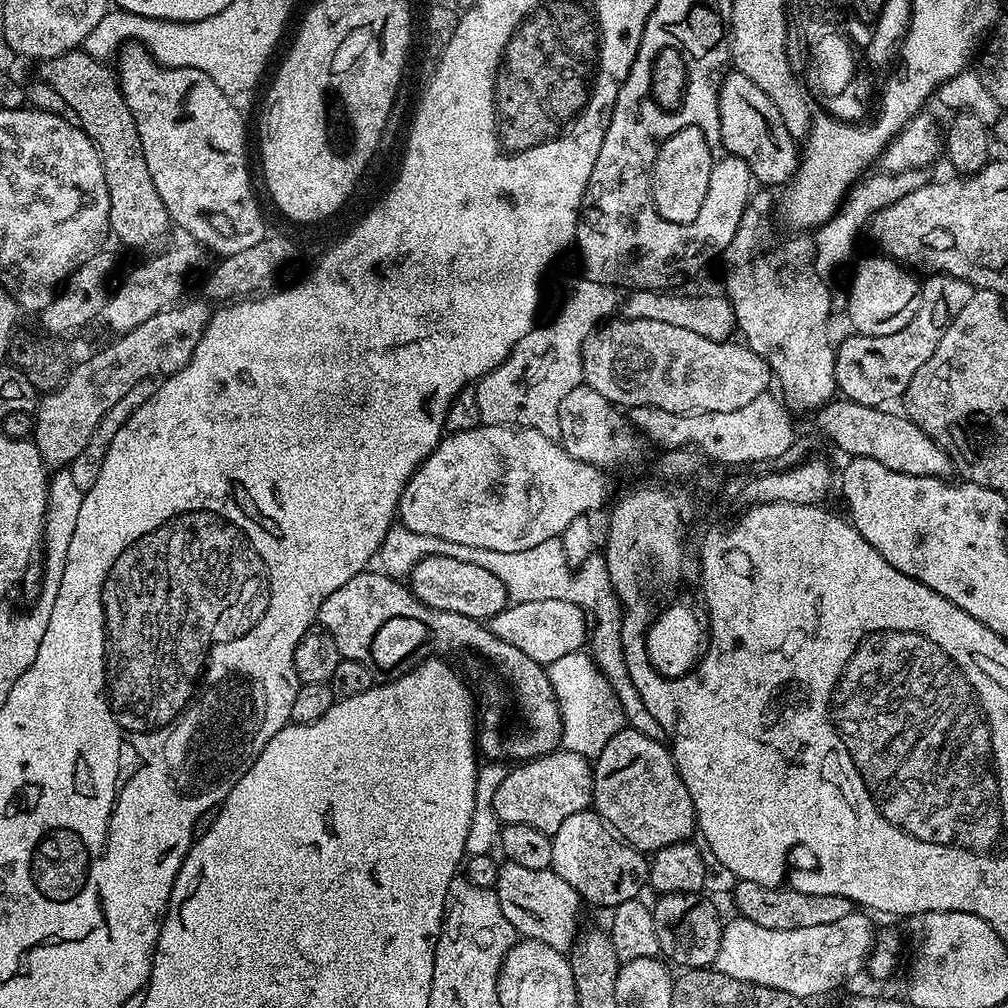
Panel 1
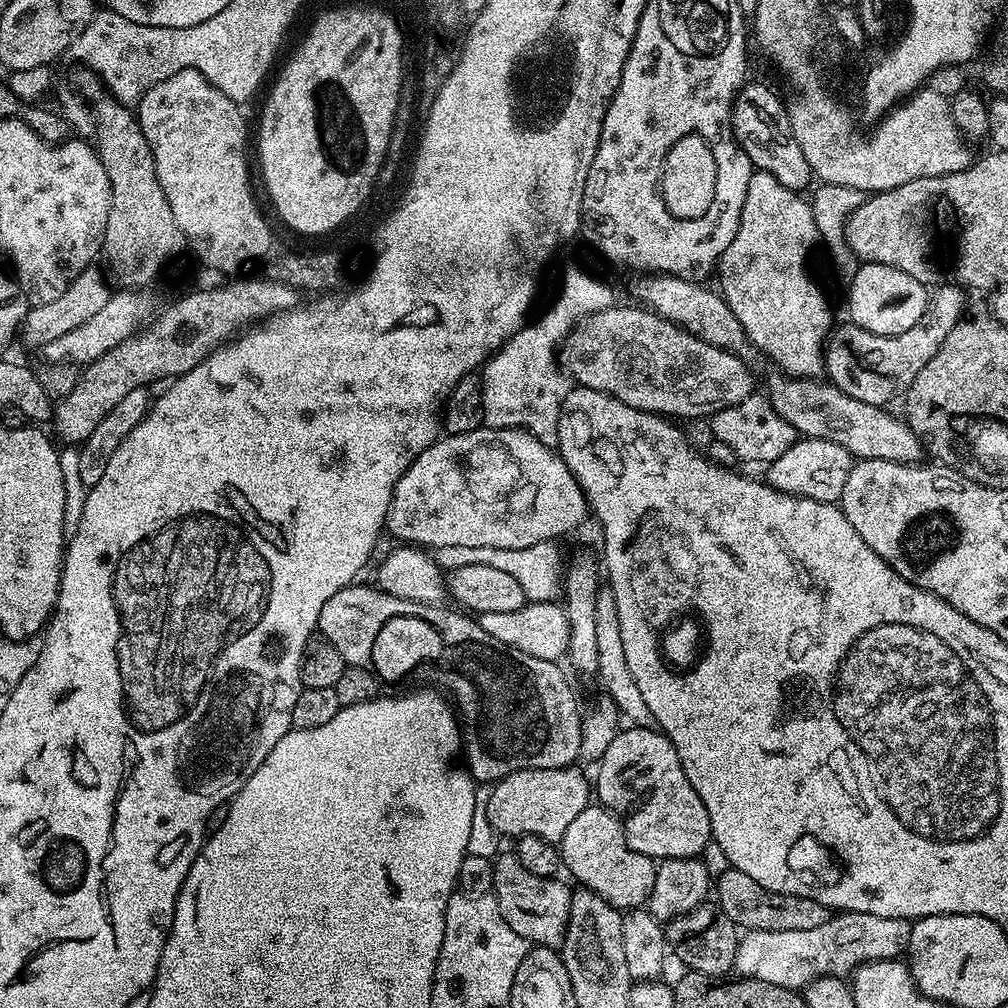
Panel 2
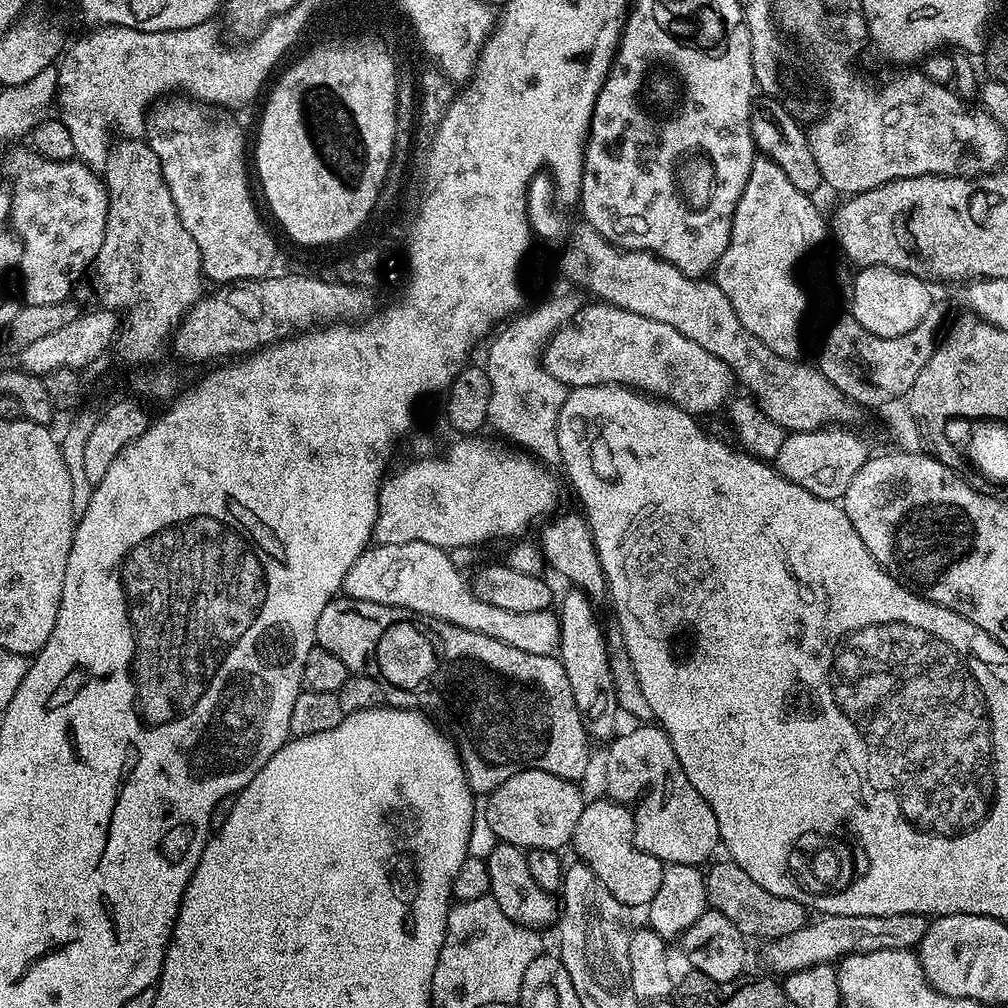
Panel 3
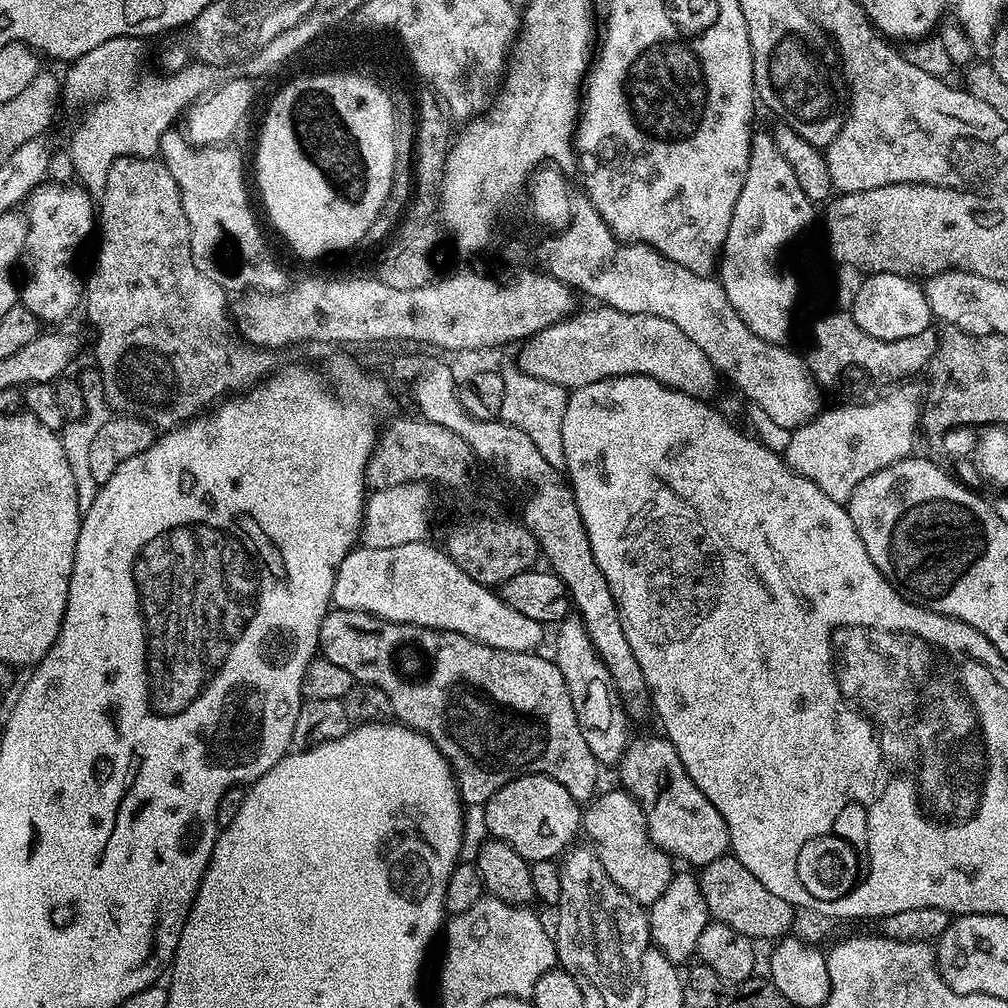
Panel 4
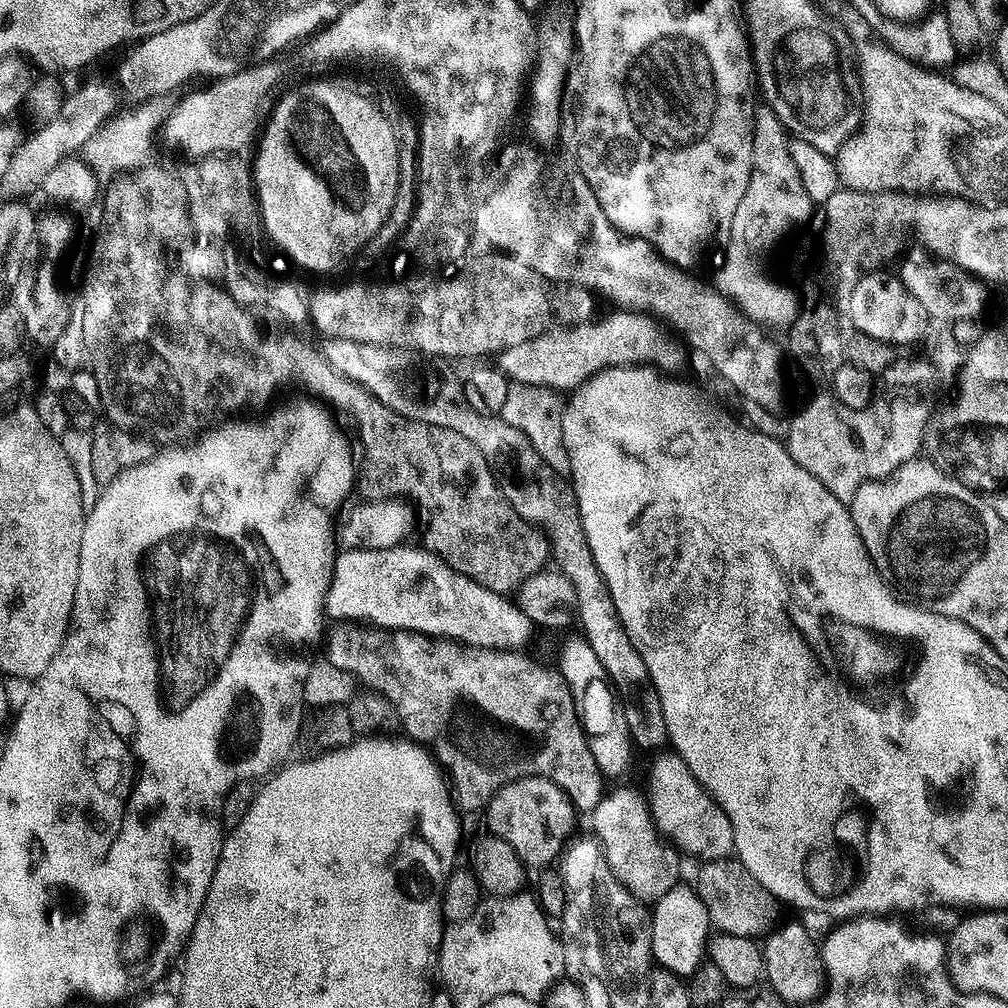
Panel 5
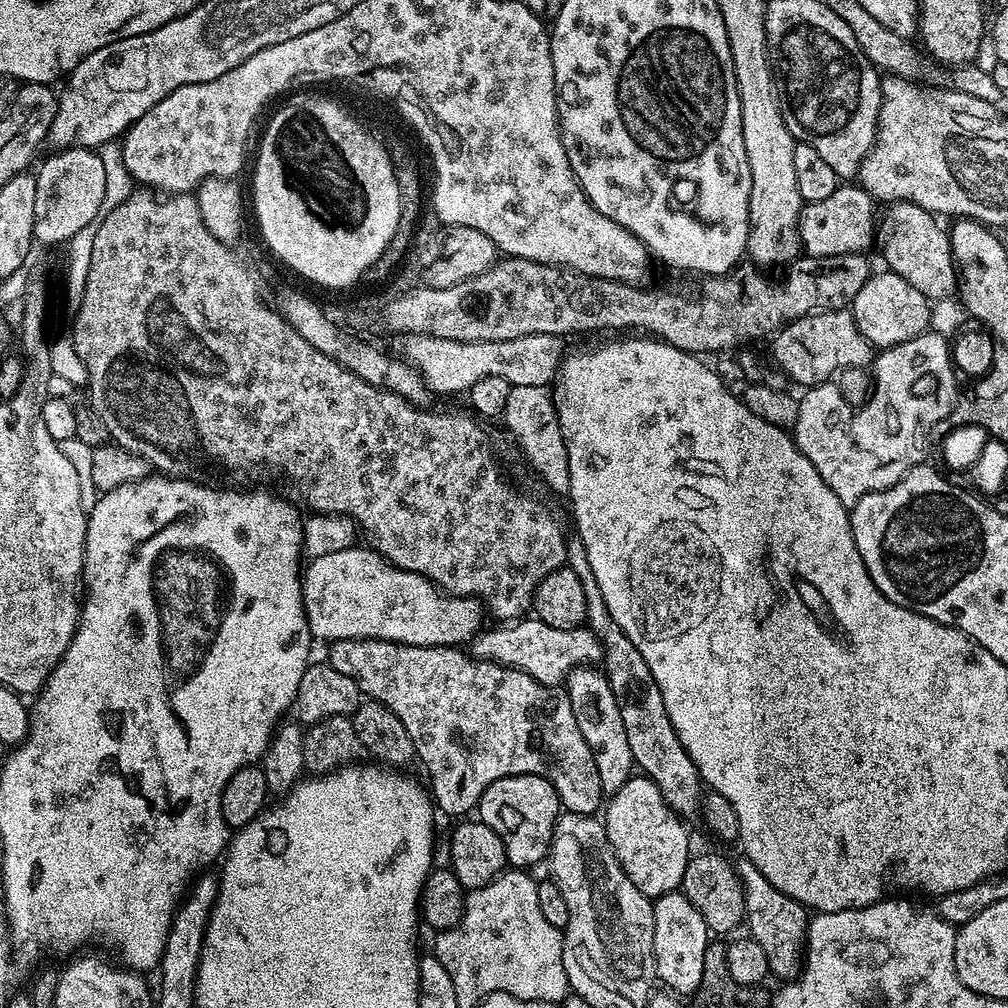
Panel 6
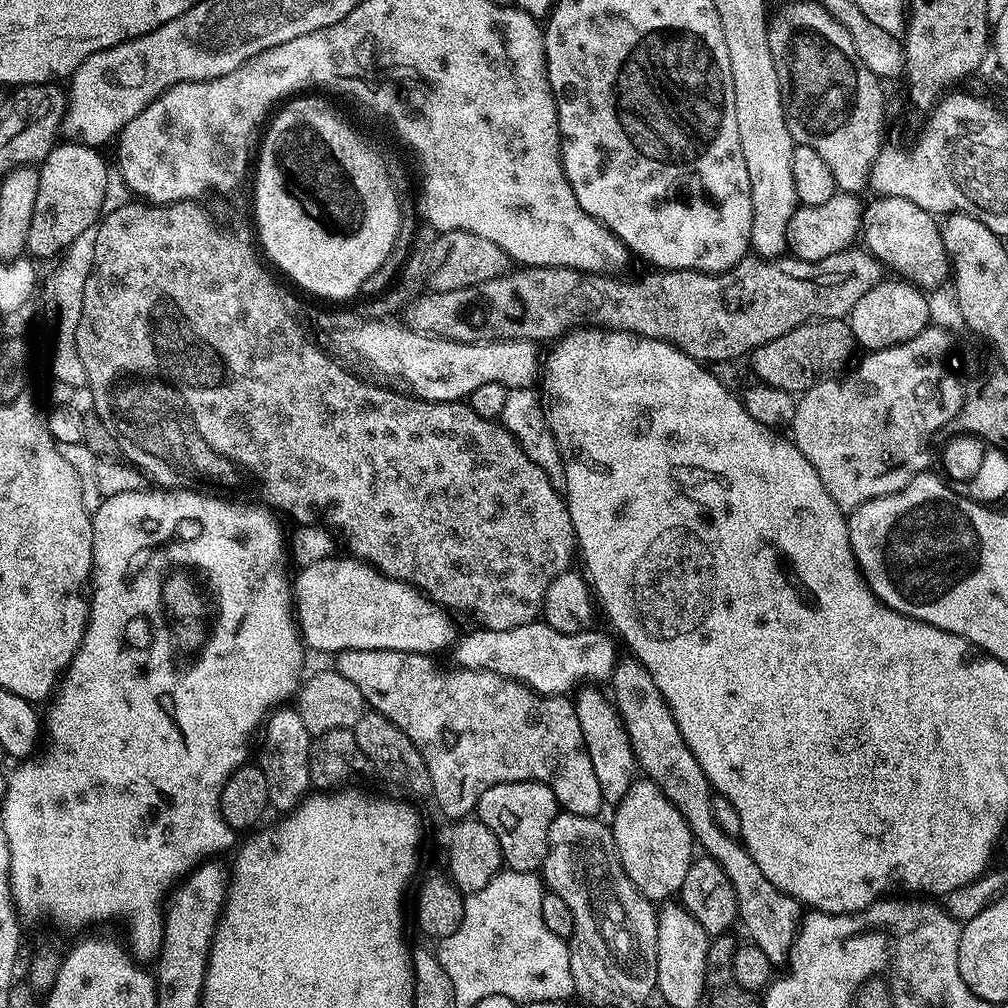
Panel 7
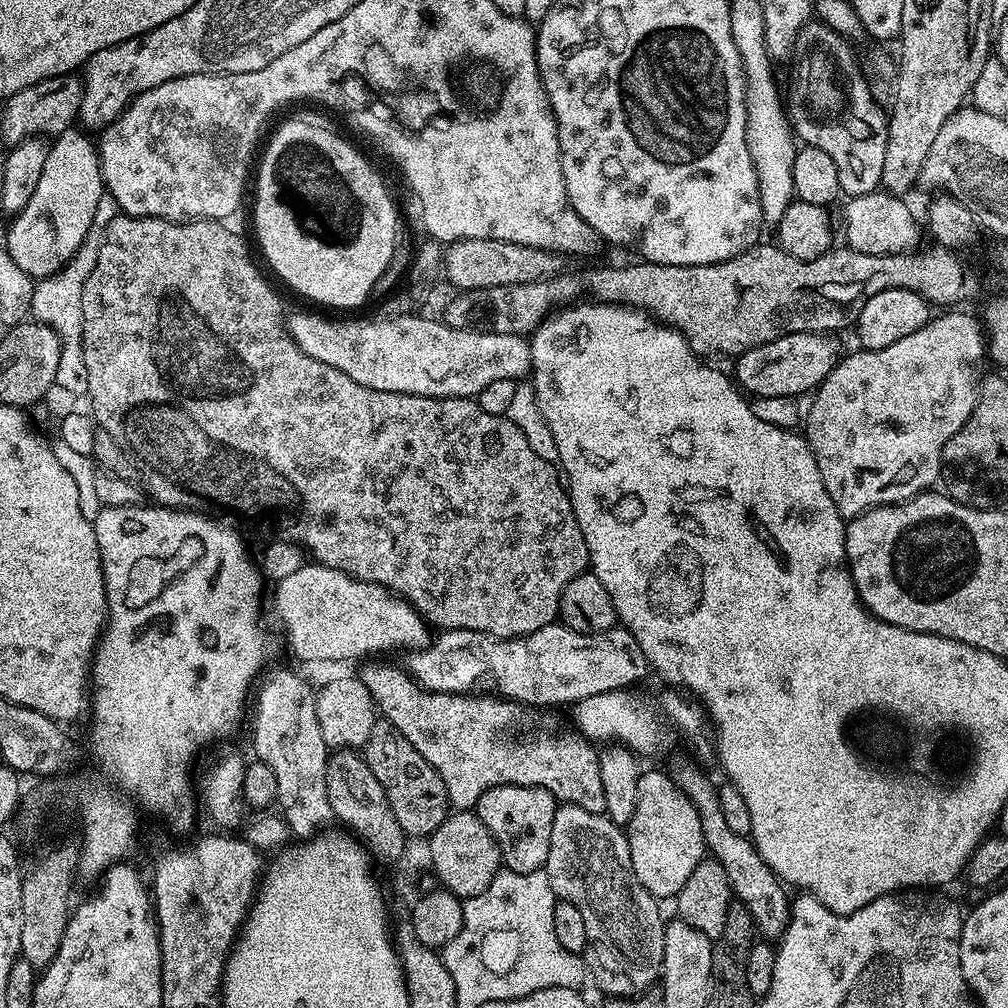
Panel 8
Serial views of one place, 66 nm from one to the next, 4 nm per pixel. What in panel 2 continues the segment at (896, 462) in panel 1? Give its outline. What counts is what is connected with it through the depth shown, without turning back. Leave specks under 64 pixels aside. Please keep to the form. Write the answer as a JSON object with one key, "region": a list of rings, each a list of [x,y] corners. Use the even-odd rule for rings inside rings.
{"region":[[[779,370],[773,371],[773,376],[768,380],[767,400],[772,404],[772,409],[801,436],[810,440],[829,440],[846,449],[856,460],[885,460],[886,462],[898,462],[899,464],[921,463],[920,444],[921,437],[899,415],[891,416],[879,404],[870,402],[858,402],[858,398],[850,398],[842,390],[838,390],[835,384],[823,382],[816,384],[812,378],[793,378]]]}

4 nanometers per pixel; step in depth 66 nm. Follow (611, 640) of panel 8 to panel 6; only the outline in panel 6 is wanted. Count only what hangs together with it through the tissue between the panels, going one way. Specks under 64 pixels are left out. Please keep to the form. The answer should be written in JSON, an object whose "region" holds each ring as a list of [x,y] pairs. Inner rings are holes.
{"region":[[[521,618],[511,626],[489,627],[481,631],[471,641],[471,655],[477,660],[492,660],[506,668],[517,668],[530,674],[530,678],[553,686],[563,685],[576,668],[596,666],[603,661],[604,646],[591,628],[585,626],[574,630],[554,630],[554,626],[546,626],[546,622],[539,618],[528,619]]]}

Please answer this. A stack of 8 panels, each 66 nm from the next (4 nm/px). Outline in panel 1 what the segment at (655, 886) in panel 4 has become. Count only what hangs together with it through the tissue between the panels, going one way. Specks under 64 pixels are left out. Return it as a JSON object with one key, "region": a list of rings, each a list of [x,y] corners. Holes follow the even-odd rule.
{"region":[[[595,810],[570,814],[570,818],[566,818],[566,822],[562,822],[562,826],[558,826],[558,830],[551,833],[551,838],[554,850],[552,871],[558,874],[558,878],[563,878],[570,882],[570,886],[574,886],[574,890],[585,905],[597,904],[600,908],[611,910],[622,902],[637,899],[641,895],[640,891],[646,888],[650,864],[645,853],[624,843]]]}

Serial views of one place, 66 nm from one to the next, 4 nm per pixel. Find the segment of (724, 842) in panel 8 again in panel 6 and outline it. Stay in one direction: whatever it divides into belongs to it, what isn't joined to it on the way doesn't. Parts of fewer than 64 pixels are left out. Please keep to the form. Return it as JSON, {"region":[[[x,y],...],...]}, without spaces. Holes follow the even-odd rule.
{"region":[[[569,539],[566,564],[574,570],[574,574],[578,574],[582,590],[586,590],[586,624],[604,646],[602,668],[608,677],[610,690],[614,690],[614,698],[622,714],[622,726],[626,726],[626,742],[630,742],[633,765],[658,785],[662,798],[677,816],[699,817],[702,812],[702,797],[706,792],[700,772],[694,766],[690,754],[686,754],[666,714],[666,702],[662,702],[662,690],[658,690],[658,682],[654,682],[650,666],[646,666],[642,654],[638,654],[638,646],[634,646],[634,642],[630,642],[626,634],[622,634],[622,626],[618,626],[618,622],[610,618],[610,610],[606,610],[606,598],[602,598],[602,590],[598,590],[598,582],[590,570],[590,558],[586,558],[586,550],[580,539]],[[746,858],[737,859],[734,864],[736,875],[740,878],[740,885],[744,891],[744,918],[747,935],[762,946],[766,954],[768,971],[780,982],[791,982],[800,974],[802,957],[806,951],[806,937],[808,934],[809,909],[805,908],[794,898],[782,894],[758,870],[758,866],[751,864]]]}

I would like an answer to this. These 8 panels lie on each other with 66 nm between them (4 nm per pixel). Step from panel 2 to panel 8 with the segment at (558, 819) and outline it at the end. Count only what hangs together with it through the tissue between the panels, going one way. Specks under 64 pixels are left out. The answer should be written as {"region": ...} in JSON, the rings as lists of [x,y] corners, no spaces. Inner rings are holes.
{"region":[[[507,784],[486,790],[474,811],[486,830],[490,830],[503,867],[510,872],[530,874],[541,871],[550,854],[550,830],[557,807],[558,801],[546,790]]]}

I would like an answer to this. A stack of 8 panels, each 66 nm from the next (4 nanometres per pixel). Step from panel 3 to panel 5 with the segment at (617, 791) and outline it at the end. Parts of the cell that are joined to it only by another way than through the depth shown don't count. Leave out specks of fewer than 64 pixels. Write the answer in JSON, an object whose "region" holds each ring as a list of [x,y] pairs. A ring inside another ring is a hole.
{"region":[[[669,754],[653,762],[648,772],[646,799],[657,828],[685,857],[697,856],[697,861],[703,862],[733,855],[734,826],[730,826],[726,810],[722,810],[722,806],[696,781],[688,769],[688,763],[681,756]]]}

